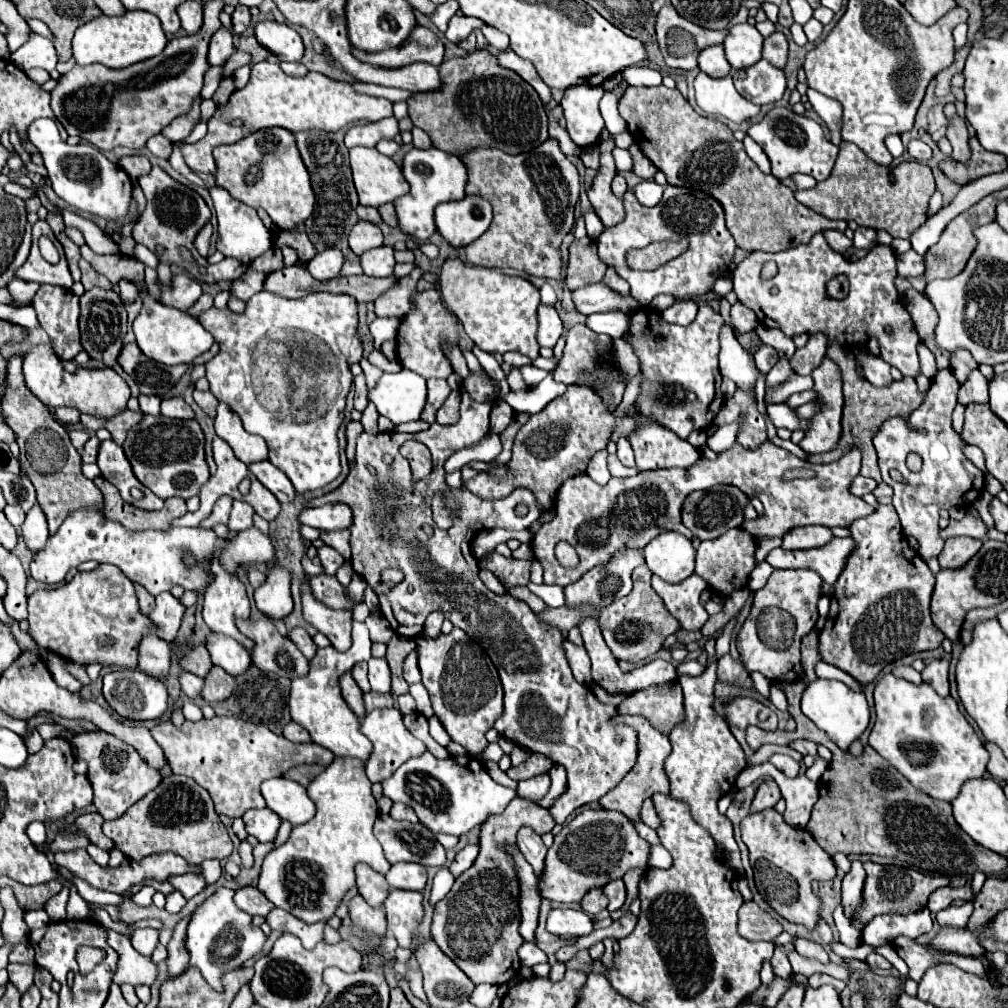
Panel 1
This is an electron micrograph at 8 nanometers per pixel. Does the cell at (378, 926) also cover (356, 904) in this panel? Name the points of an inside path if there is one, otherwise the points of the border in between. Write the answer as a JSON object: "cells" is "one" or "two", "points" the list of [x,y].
{"cells":"one","points":[[366,916]]}

